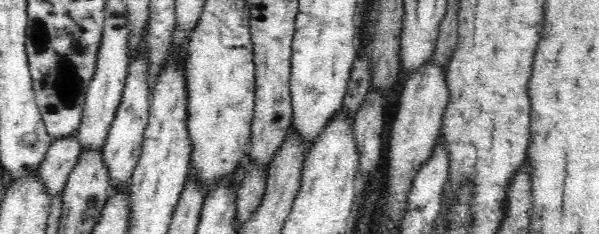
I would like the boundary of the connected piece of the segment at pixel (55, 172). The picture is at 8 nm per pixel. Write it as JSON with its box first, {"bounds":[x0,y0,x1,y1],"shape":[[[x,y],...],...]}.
{"bounds":[39,136,81,199],"shape":[[[77,136],[53,142],[48,147],[48,153],[39,167],[39,174],[51,199],[63,193],[68,183],[68,175],[74,169],[74,163],[78,161],[80,154],[81,147],[77,143]]]}

